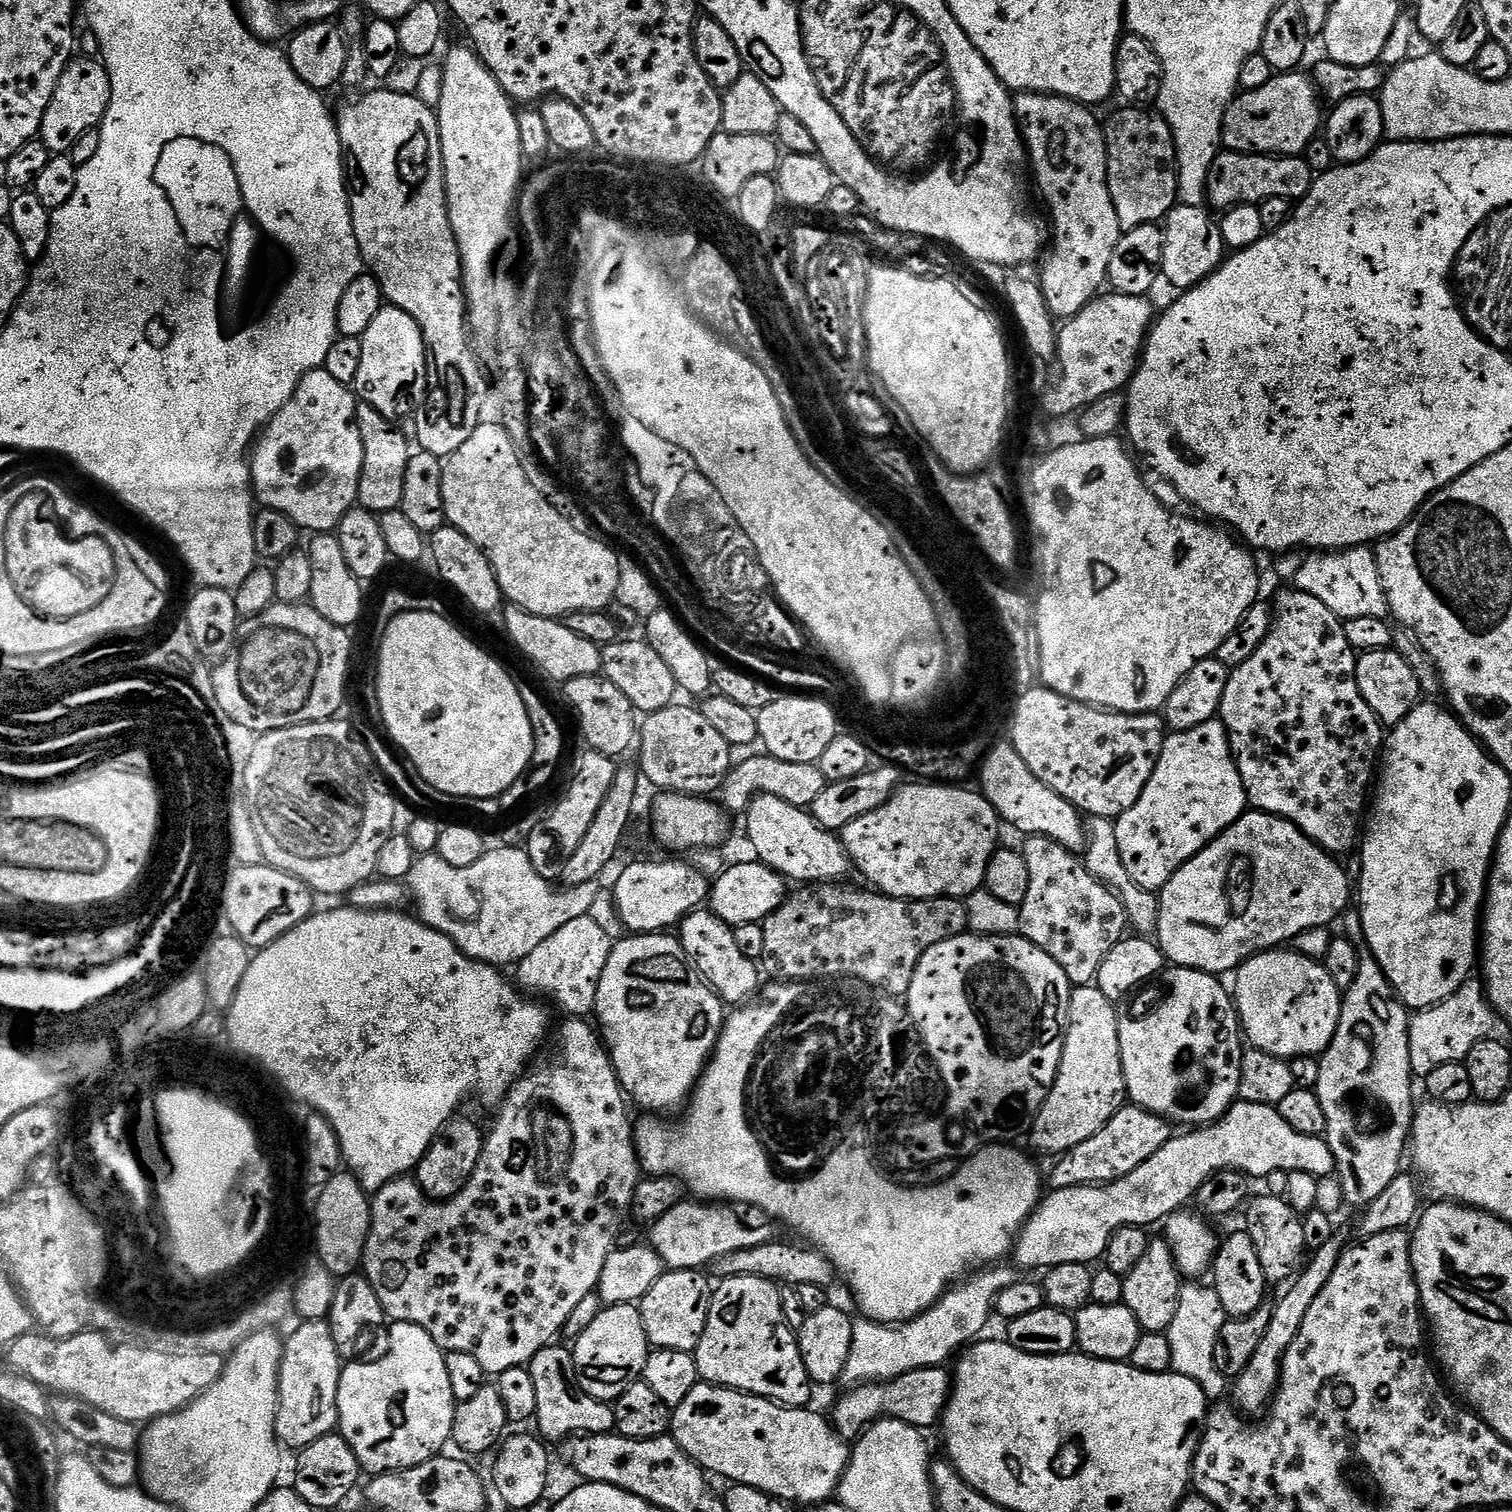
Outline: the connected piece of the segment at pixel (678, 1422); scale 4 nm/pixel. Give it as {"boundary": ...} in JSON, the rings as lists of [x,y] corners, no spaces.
{"boundary":[[[697,1382],[694,1390],[690,1390],[690,1394],[686,1394],[686,1398],[682,1398],[682,1402],[674,1409],[670,1435],[673,1440],[678,1442],[678,1446],[682,1446],[682,1450],[690,1459],[696,1461],[704,1469],[705,1473],[711,1474],[713,1477],[715,1477],[714,1475],[721,1476],[722,1479],[728,1480],[727,1482],[732,1484],[745,1484],[751,1488],[757,1488],[766,1494],[776,1497],[778,1500],[791,1502],[793,1505],[796,1503],[815,1506],[831,1501],[837,1495],[840,1480],[843,1478],[845,1470],[848,1469],[850,1444],[849,1441],[838,1435],[832,1426],[831,1419],[827,1415],[819,1416],[816,1412],[808,1411],[807,1407],[786,1408],[771,1400],[764,1399],[763,1396],[749,1396],[747,1392],[738,1392],[735,1388],[721,1388],[715,1384]]]}

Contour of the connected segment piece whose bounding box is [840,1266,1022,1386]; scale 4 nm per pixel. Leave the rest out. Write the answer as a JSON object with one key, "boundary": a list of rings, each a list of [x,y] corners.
{"boundary":[[[989,1266],[969,1275],[963,1282],[949,1288],[934,1307],[926,1310],[918,1318],[907,1320],[905,1324],[879,1324],[876,1320],[857,1319],[852,1326],[854,1338],[850,1342],[850,1358],[846,1358],[846,1366],[842,1370],[840,1380],[848,1383],[848,1386],[883,1382],[894,1380],[907,1372],[913,1372],[915,1368],[934,1368],[948,1362],[944,1360],[951,1361],[961,1349],[971,1345],[981,1335],[979,1332],[988,1324],[988,1315],[990,1317],[993,1315],[998,1293],[1006,1286],[1020,1283],[1021,1269],[1015,1266],[1000,1267],[1004,1266]]]}

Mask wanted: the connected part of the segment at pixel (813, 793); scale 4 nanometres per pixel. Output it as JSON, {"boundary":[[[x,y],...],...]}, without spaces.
{"boundary":[[[767,754],[752,756],[735,765],[724,781],[722,789],[722,804],[729,813],[747,813],[750,802],[755,796],[773,796],[782,798],[791,804],[810,806],[818,794],[830,783],[822,774],[819,763],[807,764],[806,762],[782,762],[778,758]]]}

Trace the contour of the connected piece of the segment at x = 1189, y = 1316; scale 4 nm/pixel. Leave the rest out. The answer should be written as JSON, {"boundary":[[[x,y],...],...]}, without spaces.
{"boundary":[[[1188,1282],[1180,1289],[1178,1311],[1166,1333],[1170,1342],[1172,1371],[1190,1378],[1190,1382],[1198,1382],[1209,1402],[1220,1402],[1229,1395],[1230,1380],[1218,1370],[1218,1362],[1214,1362],[1214,1346],[1218,1346],[1218,1334],[1222,1334],[1226,1317],[1222,1298],[1218,1298],[1215,1287],[1208,1285],[1207,1288],[1200,1283],[1204,1282]]]}

